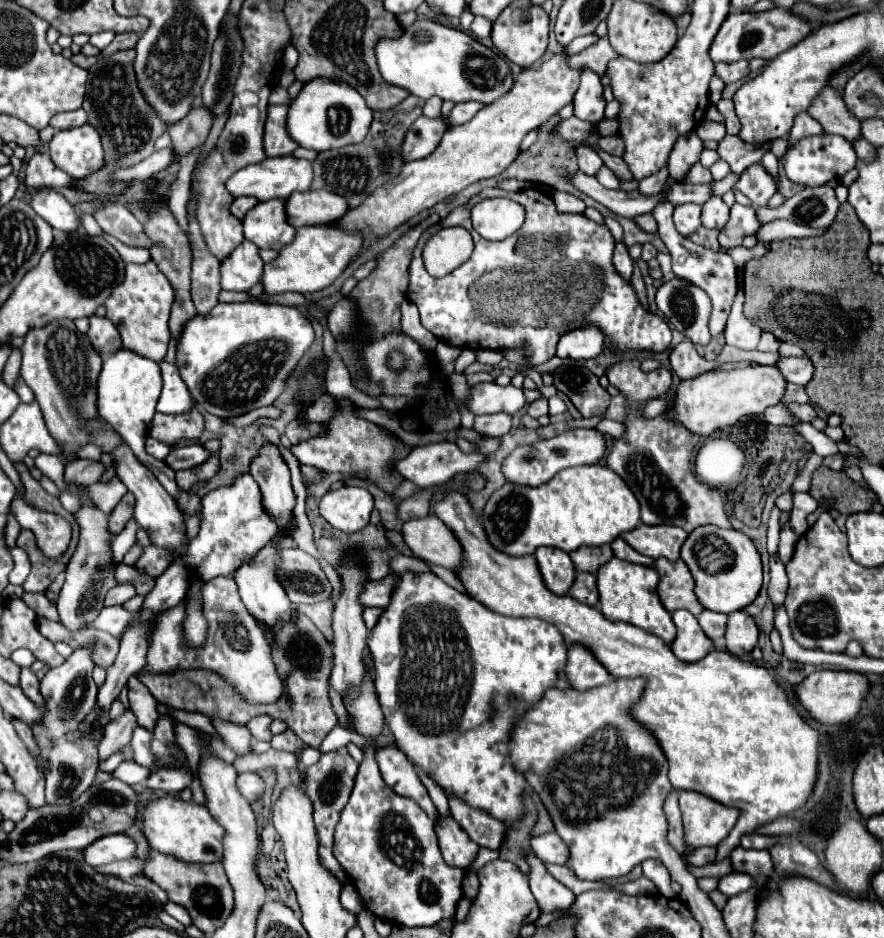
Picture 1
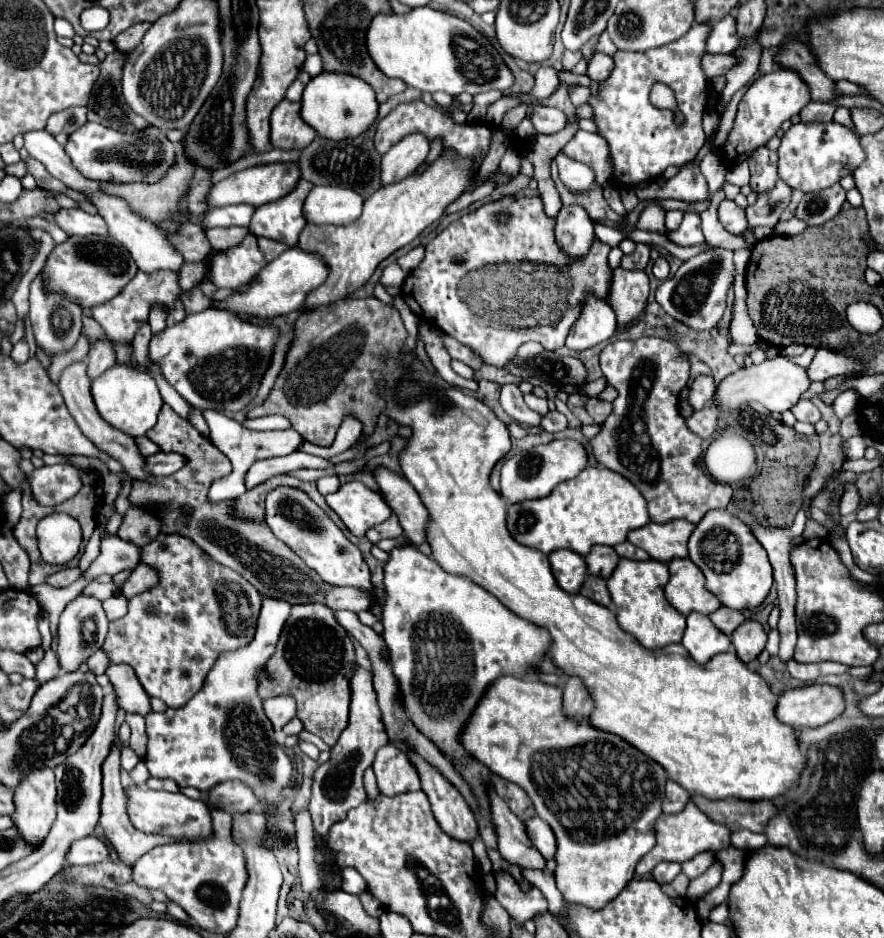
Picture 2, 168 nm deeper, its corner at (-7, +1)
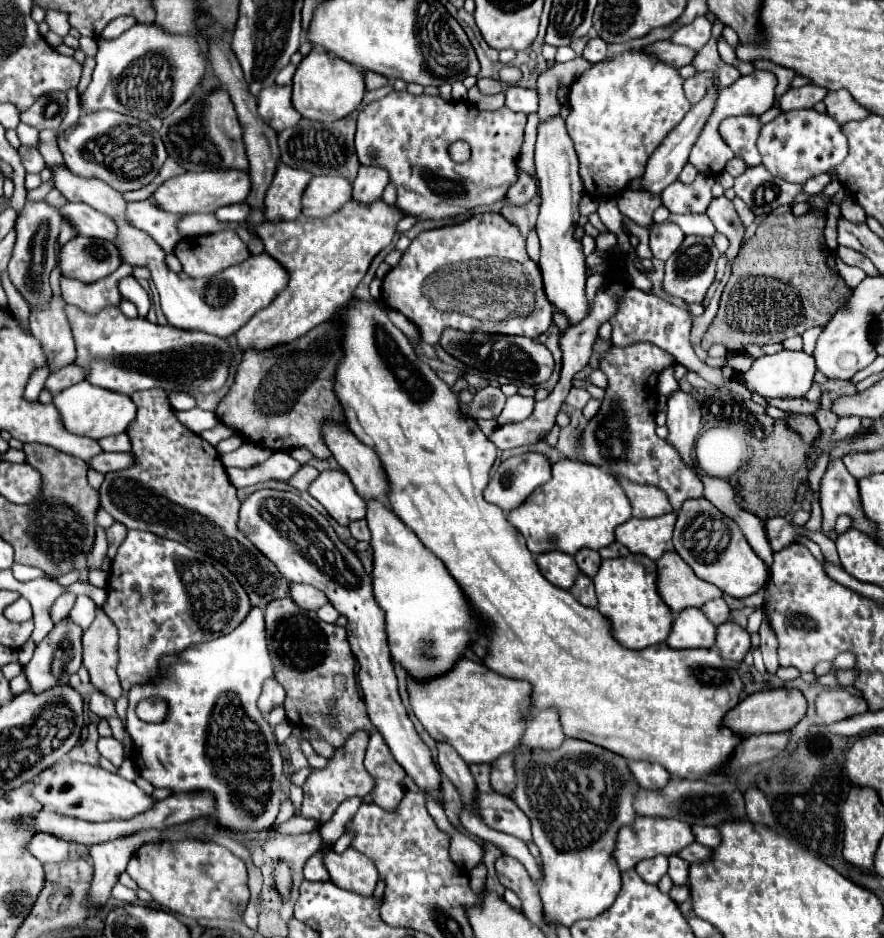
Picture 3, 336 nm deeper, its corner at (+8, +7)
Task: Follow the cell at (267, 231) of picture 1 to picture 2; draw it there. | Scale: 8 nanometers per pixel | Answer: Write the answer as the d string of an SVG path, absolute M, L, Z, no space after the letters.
M299 179L299 185L295 185L295 189L287 197L255 209L249 231L257 237L275 239L289 247L295 247L299 233L307 225L303 217L303 201L309 195L311 187L311 181Z

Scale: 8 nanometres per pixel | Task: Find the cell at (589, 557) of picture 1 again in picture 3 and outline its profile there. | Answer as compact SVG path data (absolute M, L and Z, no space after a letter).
M580 549L580 551L574 555L574 559L576 559L580 571L586 573L588 577L594 577L596 571L598 571L598 567L600 567L600 563L602 563L602 557L600 557L598 551L594 551L594 549Z

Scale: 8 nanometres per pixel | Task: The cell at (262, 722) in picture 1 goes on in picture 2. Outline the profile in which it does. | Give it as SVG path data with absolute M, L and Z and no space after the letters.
M291 695L271 697L271 699L267 699L263 705L265 705L265 713L267 713L267 717L271 719L271 723L273 723L273 727L275 727L277 733L281 733L283 725L285 725L287 721L291 721L291 719L295 717L295 713L297 713L295 699L293 699Z

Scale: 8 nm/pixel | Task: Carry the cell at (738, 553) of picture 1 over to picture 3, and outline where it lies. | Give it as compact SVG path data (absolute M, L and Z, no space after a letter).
M704 497L690 499L678 511L672 541L678 555L692 567L692 571L700 579L716 585L730 597L742 599L754 595L760 587L764 587L768 579L768 569L764 567L764 563L760 563L760 559L756 559L752 547L748 547L748 541L744 539L740 527L736 527L736 523L732 523L732 519L728 519L726 515L720 515L720 511Z

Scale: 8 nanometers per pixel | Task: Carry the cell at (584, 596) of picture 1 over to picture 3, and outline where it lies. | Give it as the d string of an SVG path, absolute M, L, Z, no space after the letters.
M578 573L574 585L570 587L570 593L586 607L596 607L596 593L594 593L594 583L590 577L584 573Z

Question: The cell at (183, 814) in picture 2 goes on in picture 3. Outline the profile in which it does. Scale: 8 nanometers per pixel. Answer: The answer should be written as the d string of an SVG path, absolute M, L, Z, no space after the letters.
M60 761L52 765L48 771L42 771L34 781L36 799L58 815L78 817L84 821L112 821L112 819L132 819L140 813L150 811L156 805L156 799L142 789L134 781L128 781L116 773L104 771L102 767L74 763L74 761Z

